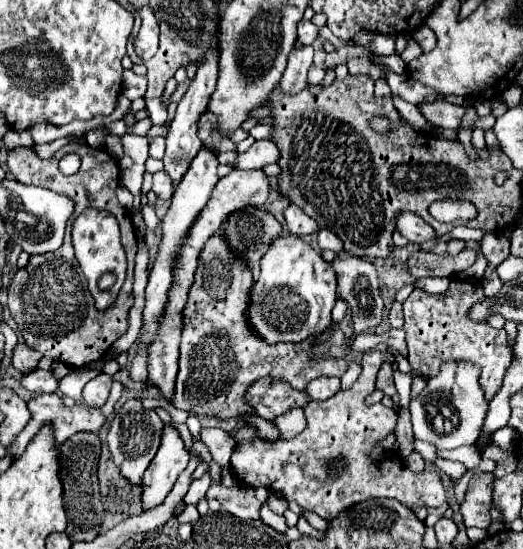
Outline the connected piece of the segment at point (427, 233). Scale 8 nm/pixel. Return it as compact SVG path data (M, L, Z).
M403 213L399 215L397 219L397 231L409 239L411 243L425 243L425 241L435 241L437 239L437 233L435 229L431 229L423 219L419 219L417 215L411 215L411 213Z

